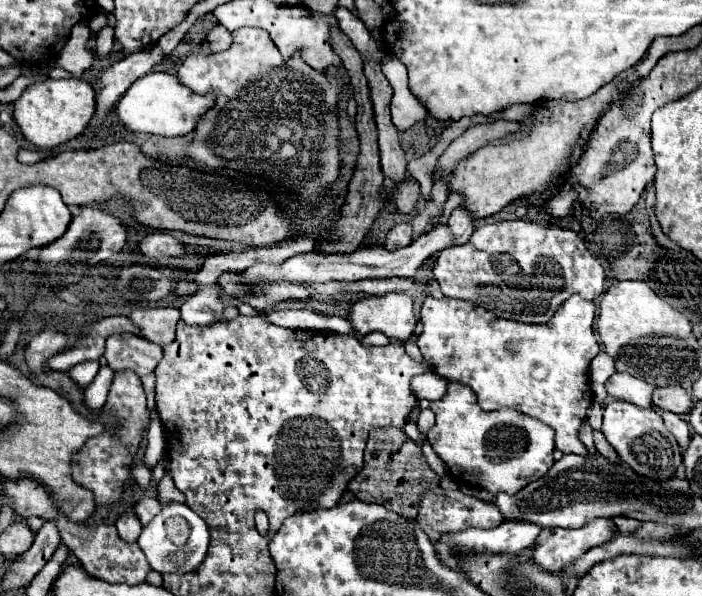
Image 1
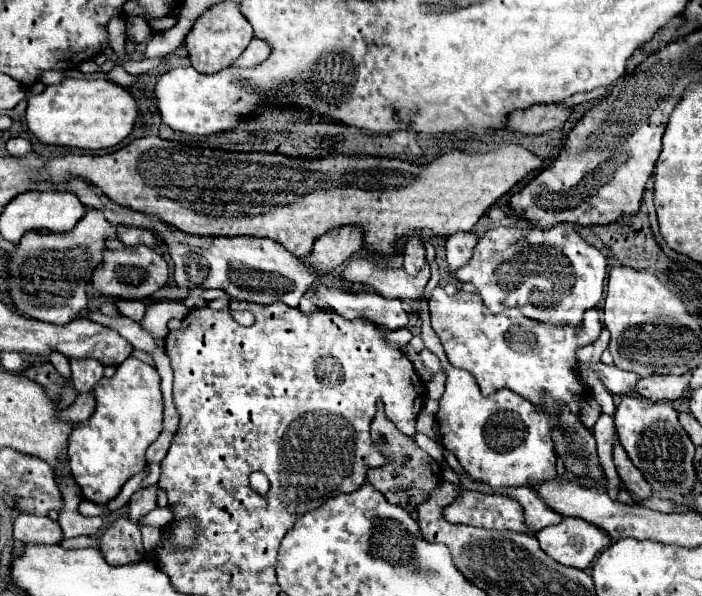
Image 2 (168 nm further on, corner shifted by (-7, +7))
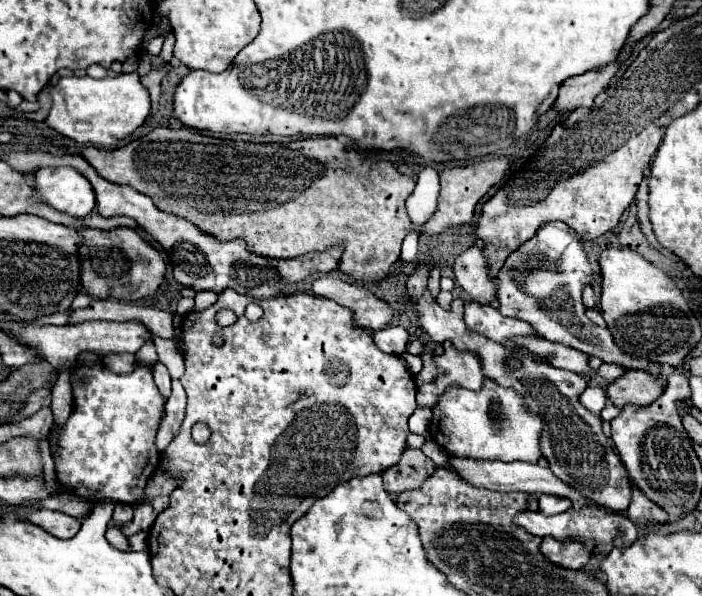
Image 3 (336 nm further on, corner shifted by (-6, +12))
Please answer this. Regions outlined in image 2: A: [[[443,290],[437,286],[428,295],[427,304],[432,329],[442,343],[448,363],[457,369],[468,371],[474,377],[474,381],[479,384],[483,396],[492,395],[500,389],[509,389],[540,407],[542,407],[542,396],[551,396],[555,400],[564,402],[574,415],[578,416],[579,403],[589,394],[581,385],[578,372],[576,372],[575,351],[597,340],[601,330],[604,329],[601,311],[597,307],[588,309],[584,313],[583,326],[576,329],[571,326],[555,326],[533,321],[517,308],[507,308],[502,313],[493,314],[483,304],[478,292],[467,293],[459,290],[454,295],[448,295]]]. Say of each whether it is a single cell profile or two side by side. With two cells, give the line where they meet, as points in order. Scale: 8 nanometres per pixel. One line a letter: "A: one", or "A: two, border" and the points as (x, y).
A: one

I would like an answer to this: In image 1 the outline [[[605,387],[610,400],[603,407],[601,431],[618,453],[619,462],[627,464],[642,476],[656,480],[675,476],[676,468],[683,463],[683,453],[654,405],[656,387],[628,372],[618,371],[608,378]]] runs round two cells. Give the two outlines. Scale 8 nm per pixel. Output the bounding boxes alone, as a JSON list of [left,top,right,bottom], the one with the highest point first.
[[605,371,657,409],[601,398,683,480]]

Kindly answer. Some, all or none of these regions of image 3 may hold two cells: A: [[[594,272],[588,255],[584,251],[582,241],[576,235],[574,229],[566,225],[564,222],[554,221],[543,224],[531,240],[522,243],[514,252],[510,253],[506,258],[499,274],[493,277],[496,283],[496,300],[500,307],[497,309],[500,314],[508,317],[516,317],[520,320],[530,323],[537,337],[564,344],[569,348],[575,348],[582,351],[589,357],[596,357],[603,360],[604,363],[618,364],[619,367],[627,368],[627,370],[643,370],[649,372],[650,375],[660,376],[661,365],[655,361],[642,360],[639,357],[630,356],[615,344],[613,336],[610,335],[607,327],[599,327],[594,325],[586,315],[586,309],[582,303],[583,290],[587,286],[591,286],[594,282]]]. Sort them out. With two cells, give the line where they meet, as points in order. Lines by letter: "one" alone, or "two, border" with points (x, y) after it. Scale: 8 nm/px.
A: one

